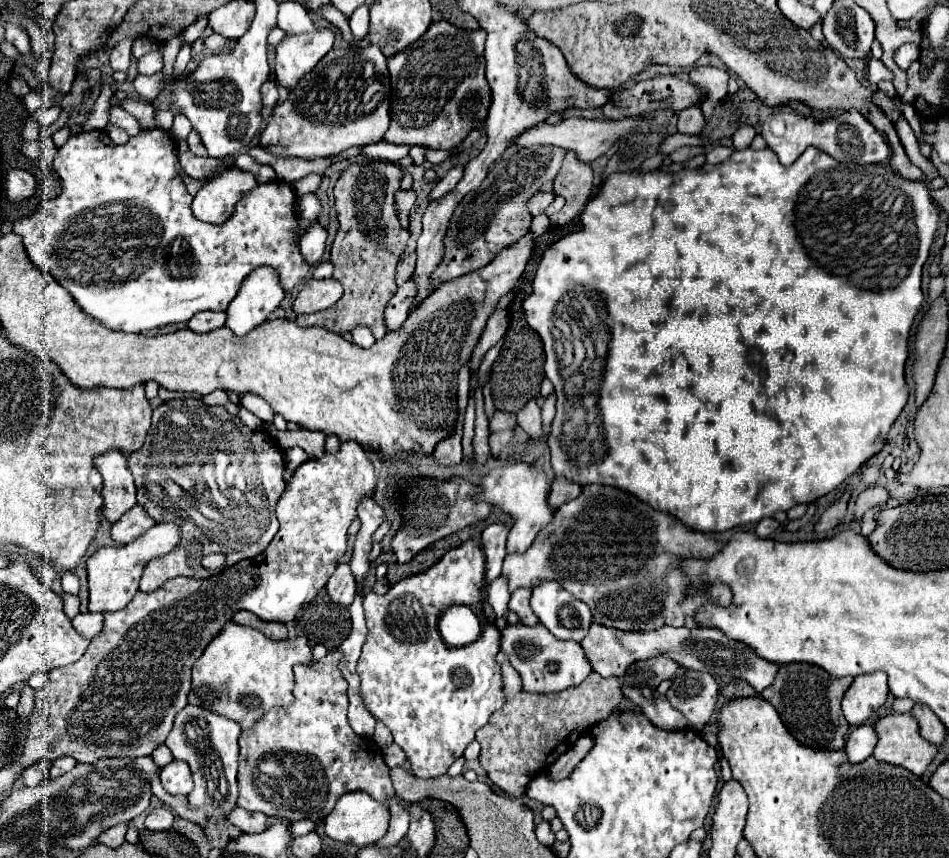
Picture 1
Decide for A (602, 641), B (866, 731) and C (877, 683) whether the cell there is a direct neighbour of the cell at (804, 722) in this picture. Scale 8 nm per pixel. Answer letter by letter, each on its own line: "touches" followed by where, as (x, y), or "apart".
A: touches (773, 680)
B: touches (846, 738)
C: touches (841, 702)

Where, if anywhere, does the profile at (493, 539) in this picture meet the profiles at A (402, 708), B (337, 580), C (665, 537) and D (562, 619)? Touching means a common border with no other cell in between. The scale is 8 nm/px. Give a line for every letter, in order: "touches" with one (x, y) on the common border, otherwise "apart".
A: touches (485, 561)
B: apart
C: touches (502, 563)
D: apart

